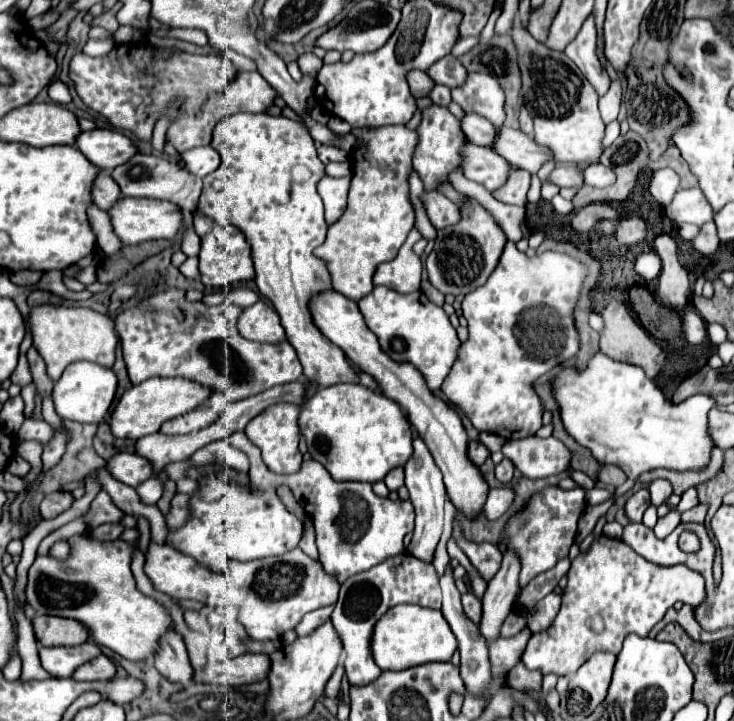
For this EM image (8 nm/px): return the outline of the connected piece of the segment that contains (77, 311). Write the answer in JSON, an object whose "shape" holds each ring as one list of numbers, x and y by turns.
{"shape":[[38,304,30,308,28,328,32,336,32,346,44,358,48,376,56,382,64,368,76,360,96,362,100,366,112,368,118,336,114,330,114,320,110,316,98,314,90,308,72,308,72,306,54,306,54,304]]}

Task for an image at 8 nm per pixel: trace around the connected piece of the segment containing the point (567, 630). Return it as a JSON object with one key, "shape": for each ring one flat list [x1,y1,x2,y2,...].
{"shape":[[600,534,586,552,572,560,562,608,548,630,530,636,522,652,522,664,542,674,574,674,594,652,618,654,626,634,648,636,676,602,698,606,704,598,704,578,698,572,686,566,648,564,620,538]]}

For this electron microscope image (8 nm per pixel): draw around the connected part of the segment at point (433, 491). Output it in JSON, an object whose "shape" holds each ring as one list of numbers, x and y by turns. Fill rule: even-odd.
{"shape":[[416,438,412,446,414,446,414,452,412,452,410,460,404,464,406,488,410,492,410,502,414,504,414,510,416,510,416,528,414,528,408,552,414,558,430,564,434,560,434,552,436,552,436,546,438,546,440,536,442,536,446,488,444,488,444,482,442,482,442,472,436,468,436,462,434,462,430,450,426,448,426,444,420,438]]}

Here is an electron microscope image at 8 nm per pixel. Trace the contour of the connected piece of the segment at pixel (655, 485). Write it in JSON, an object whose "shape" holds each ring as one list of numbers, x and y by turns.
{"shape":[[658,478,658,480,654,480,654,482,648,486,648,490,650,490,650,496,652,496,652,504,654,504,654,506,660,506,660,504,664,504,664,502,668,500,668,496,672,494,672,484,670,484,668,480,664,480,664,478]]}

